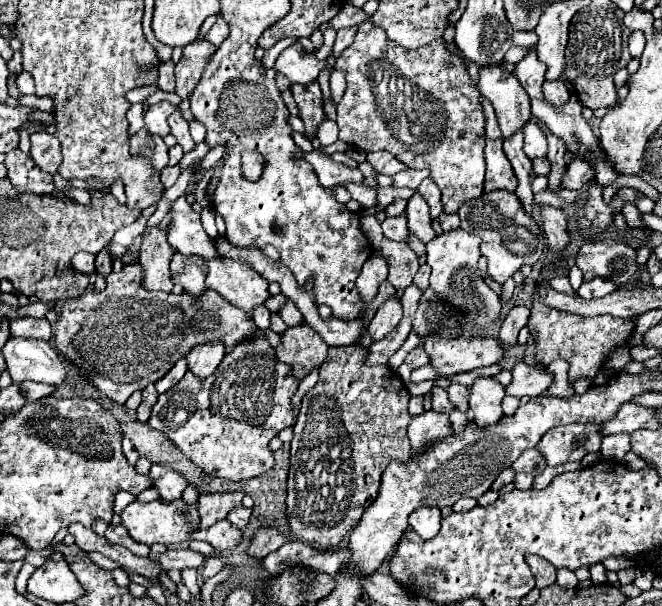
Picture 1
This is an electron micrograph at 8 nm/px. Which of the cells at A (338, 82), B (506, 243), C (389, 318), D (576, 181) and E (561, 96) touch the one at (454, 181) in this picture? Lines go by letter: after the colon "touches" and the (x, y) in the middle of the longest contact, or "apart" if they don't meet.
A: touches (346, 84)
B: touches (469, 199)
C: apart
D: apart
E: apart

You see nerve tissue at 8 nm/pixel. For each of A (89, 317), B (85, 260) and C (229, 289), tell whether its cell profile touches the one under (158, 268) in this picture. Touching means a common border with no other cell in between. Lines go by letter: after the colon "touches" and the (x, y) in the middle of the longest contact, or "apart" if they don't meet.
A: touches (144, 286)
B: apart
C: apart

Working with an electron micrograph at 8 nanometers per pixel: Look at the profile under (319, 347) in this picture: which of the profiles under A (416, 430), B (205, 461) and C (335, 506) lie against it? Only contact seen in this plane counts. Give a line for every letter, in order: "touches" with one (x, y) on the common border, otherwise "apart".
A: apart
B: touches (285, 363)
C: touches (325, 357)

